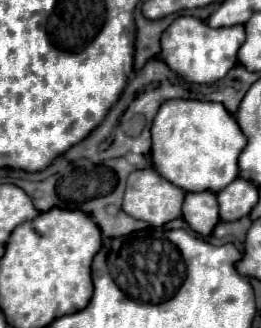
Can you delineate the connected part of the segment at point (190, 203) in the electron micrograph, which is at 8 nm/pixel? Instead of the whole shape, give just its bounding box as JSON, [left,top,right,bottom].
[183,191,219,235]

